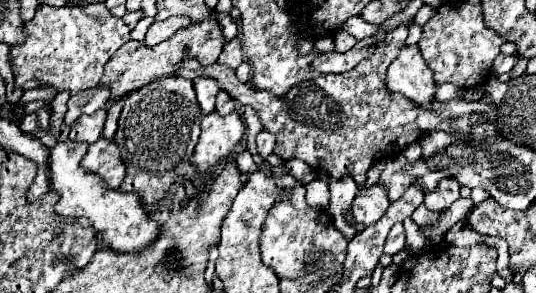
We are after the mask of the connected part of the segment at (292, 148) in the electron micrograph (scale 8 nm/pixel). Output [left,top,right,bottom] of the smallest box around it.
[180,23,496,187]

